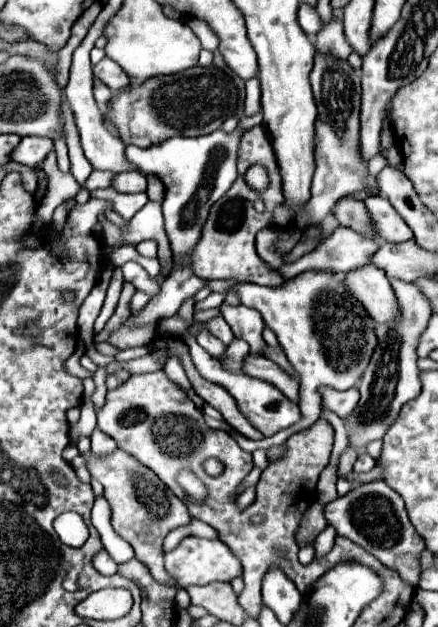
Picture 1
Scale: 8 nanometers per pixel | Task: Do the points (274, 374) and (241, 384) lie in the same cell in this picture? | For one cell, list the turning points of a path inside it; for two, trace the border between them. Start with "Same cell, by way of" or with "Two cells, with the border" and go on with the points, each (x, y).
Two cells, with the border (241, 372), (275, 385), (290, 401), (299, 404)

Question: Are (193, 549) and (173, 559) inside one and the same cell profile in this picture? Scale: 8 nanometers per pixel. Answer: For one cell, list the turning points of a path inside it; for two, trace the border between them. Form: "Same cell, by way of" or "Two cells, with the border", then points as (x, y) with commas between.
Same cell, by way of (187, 560)

